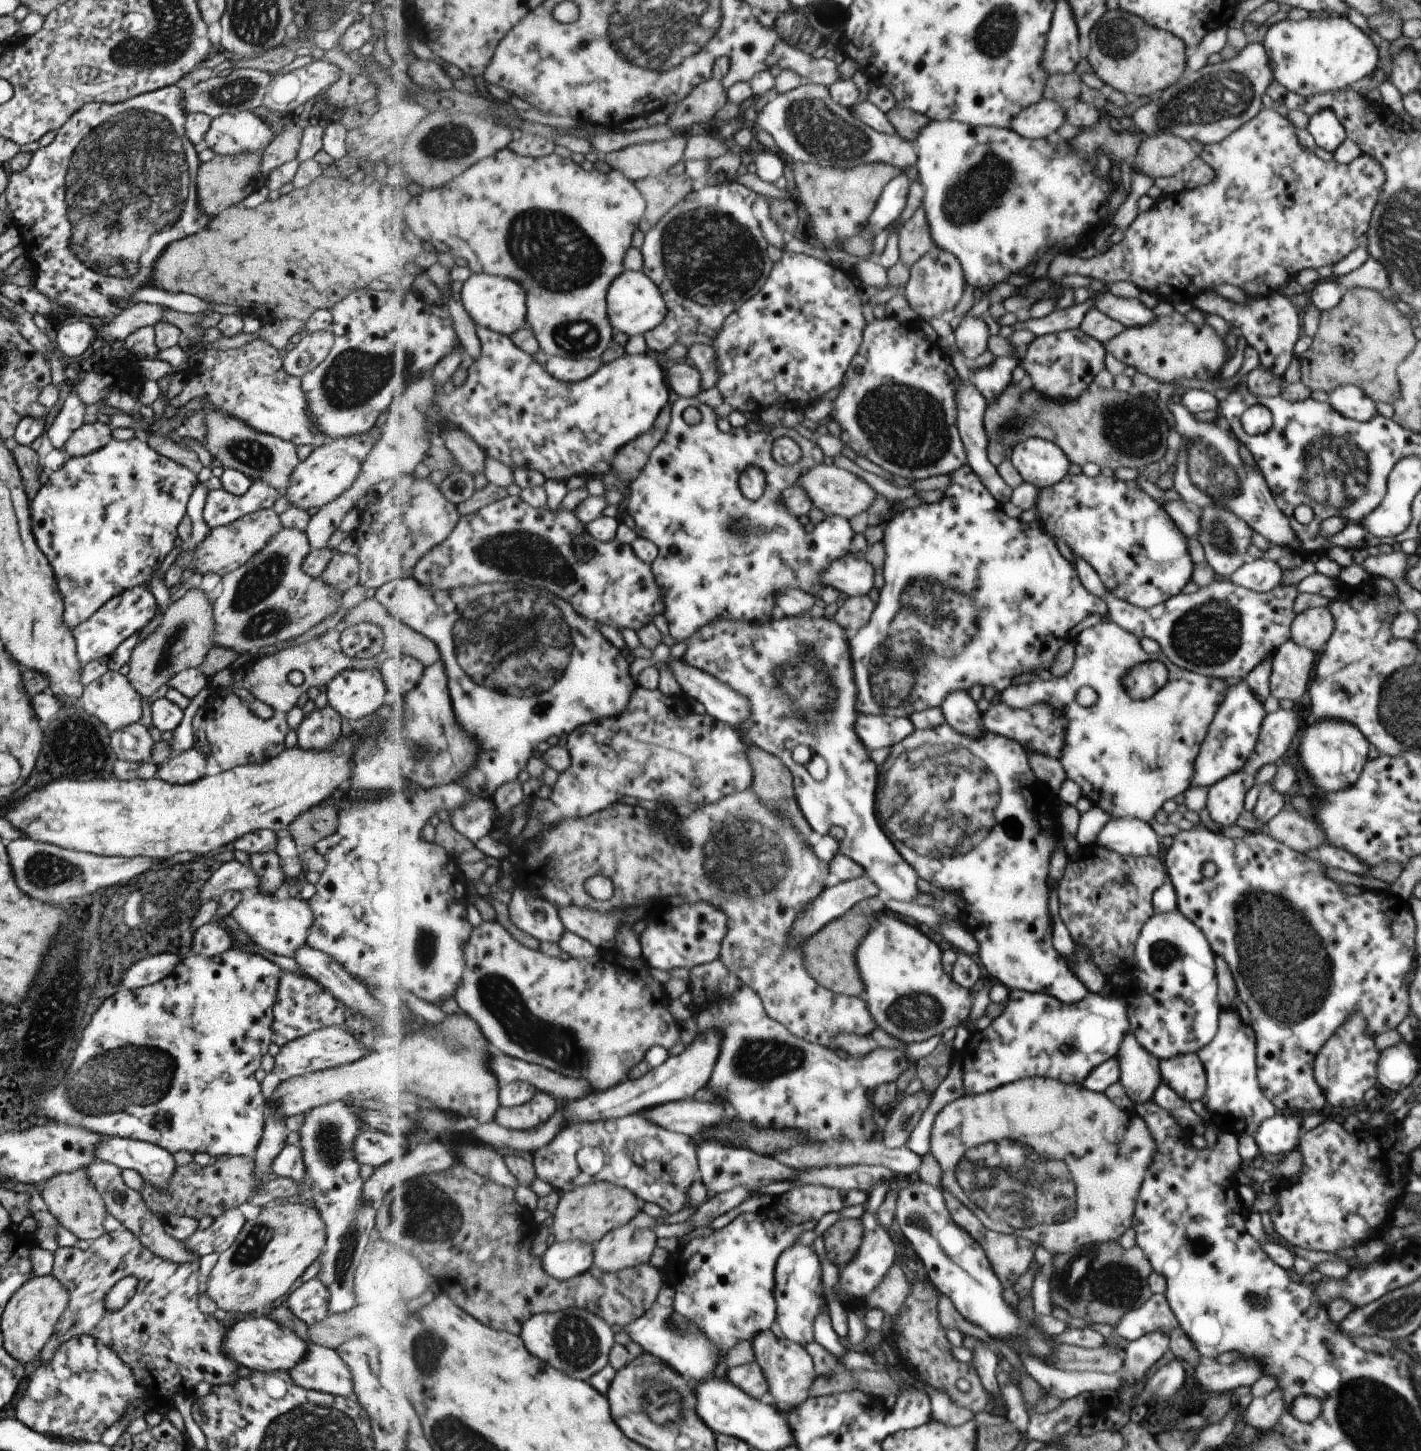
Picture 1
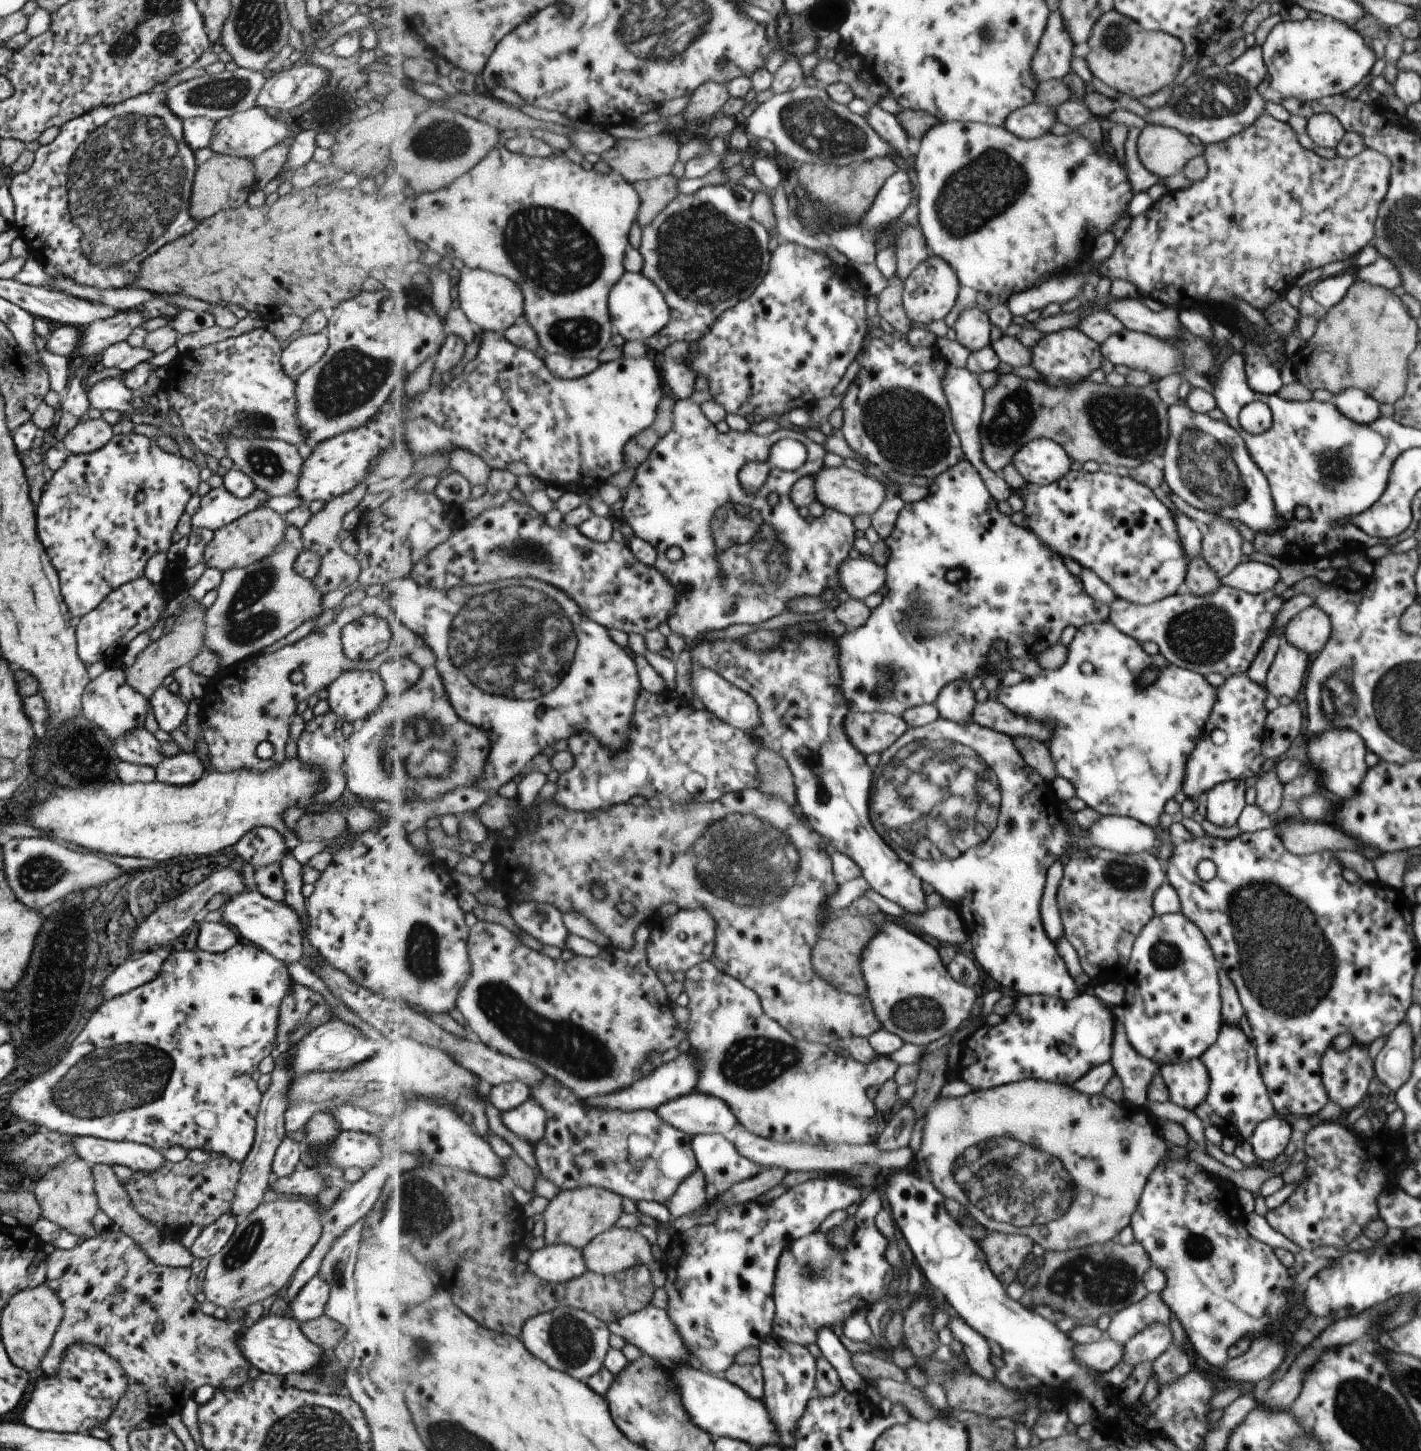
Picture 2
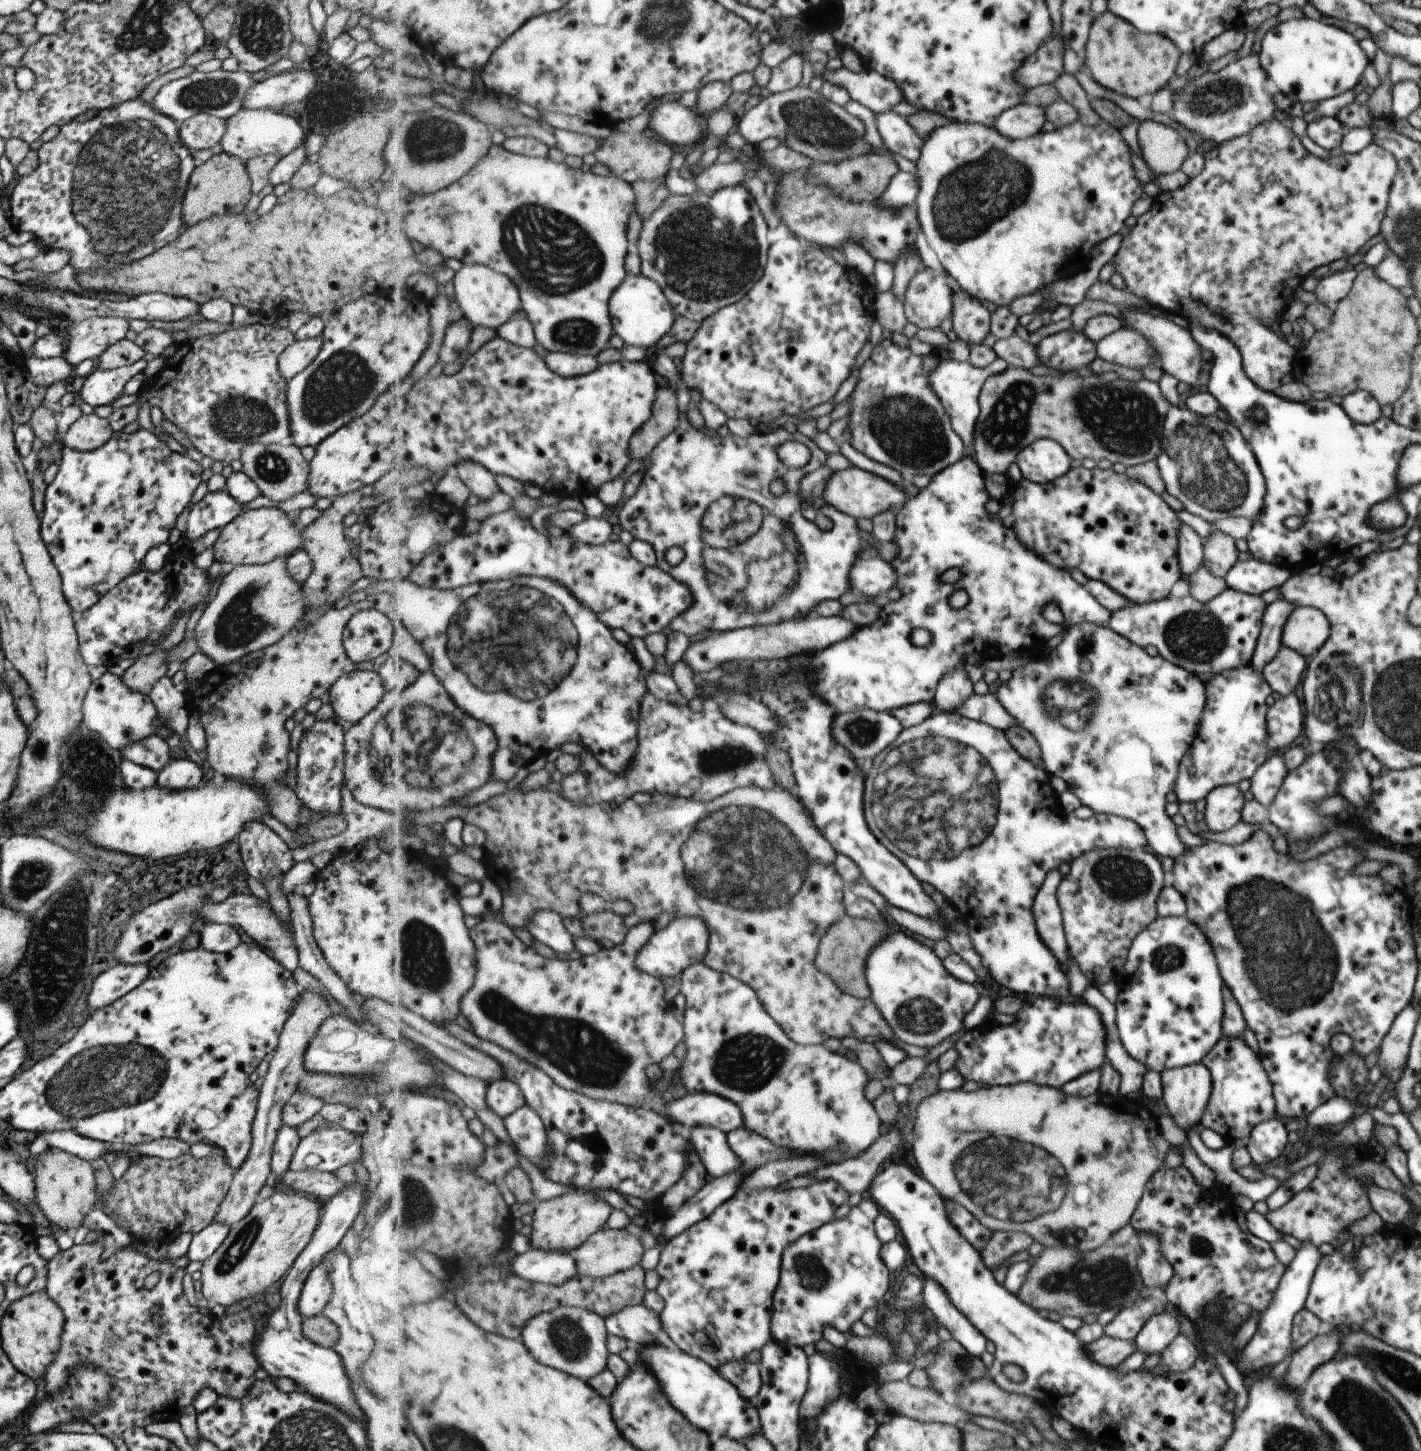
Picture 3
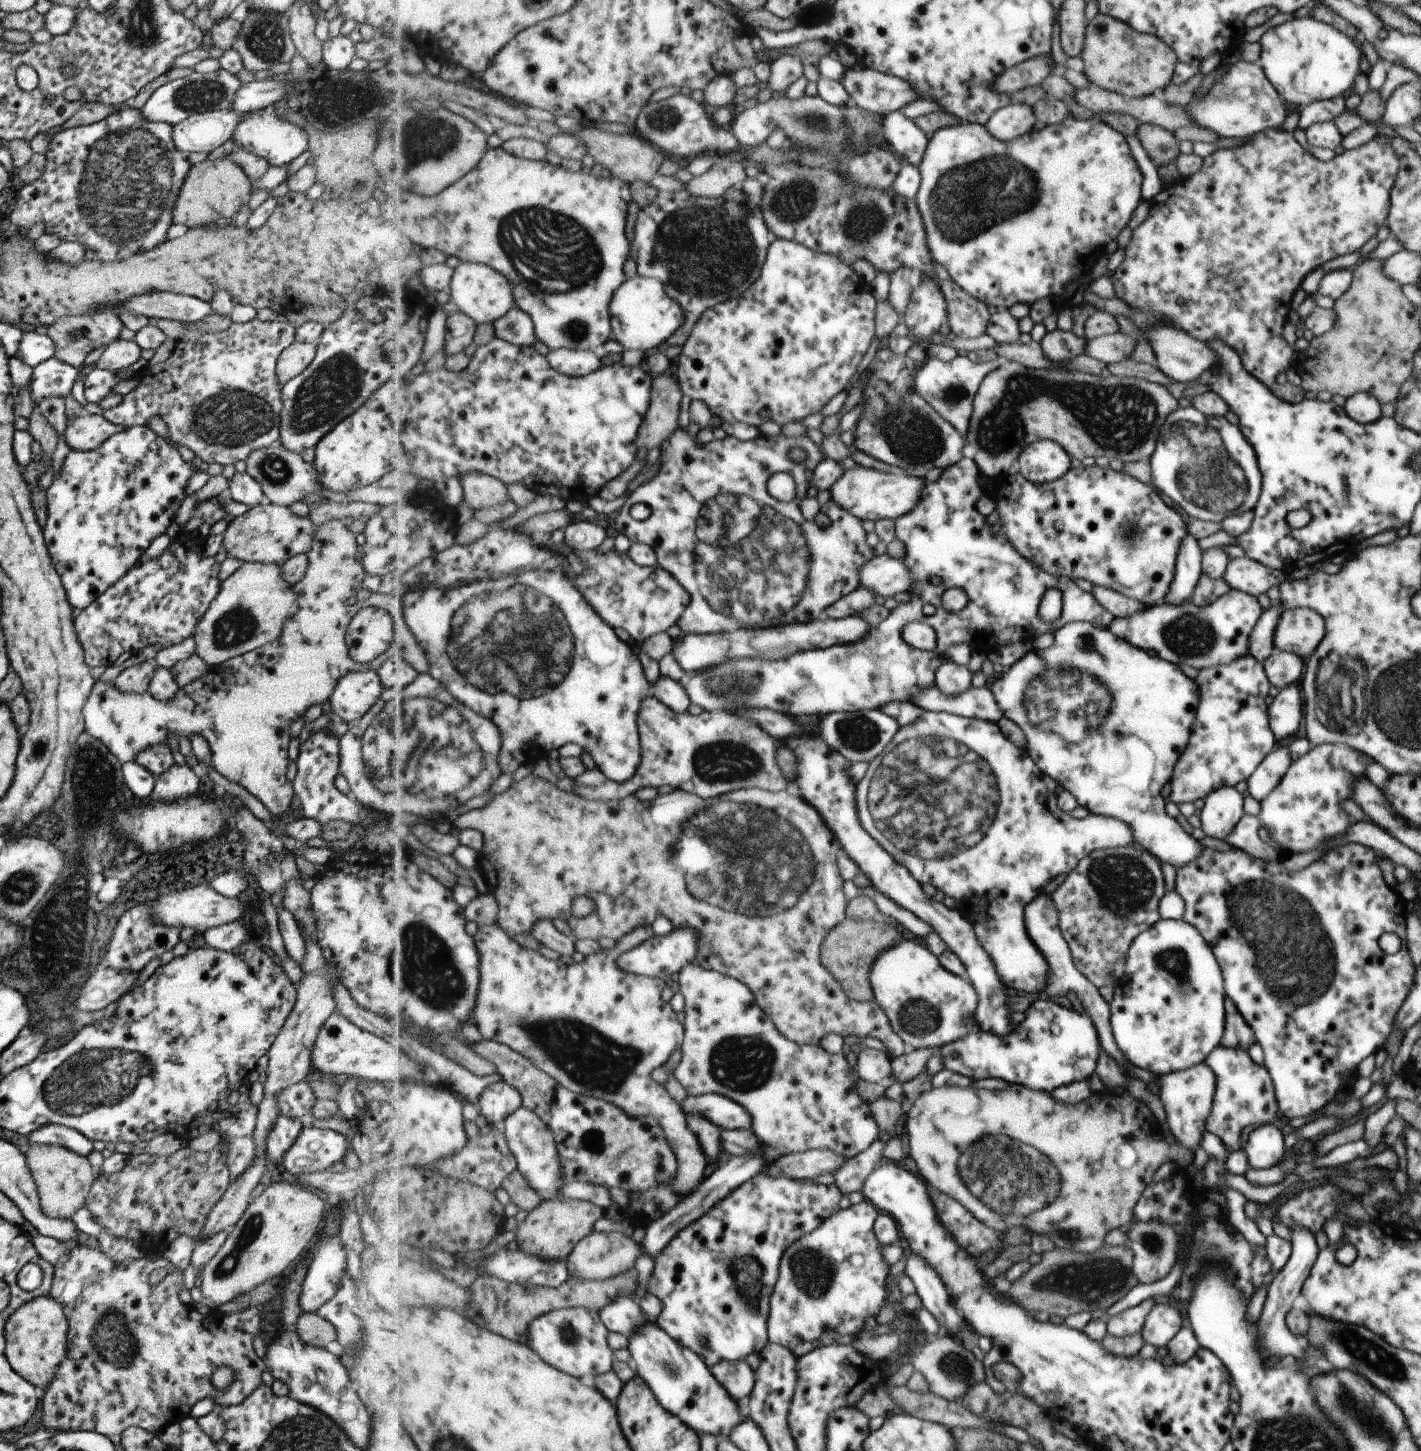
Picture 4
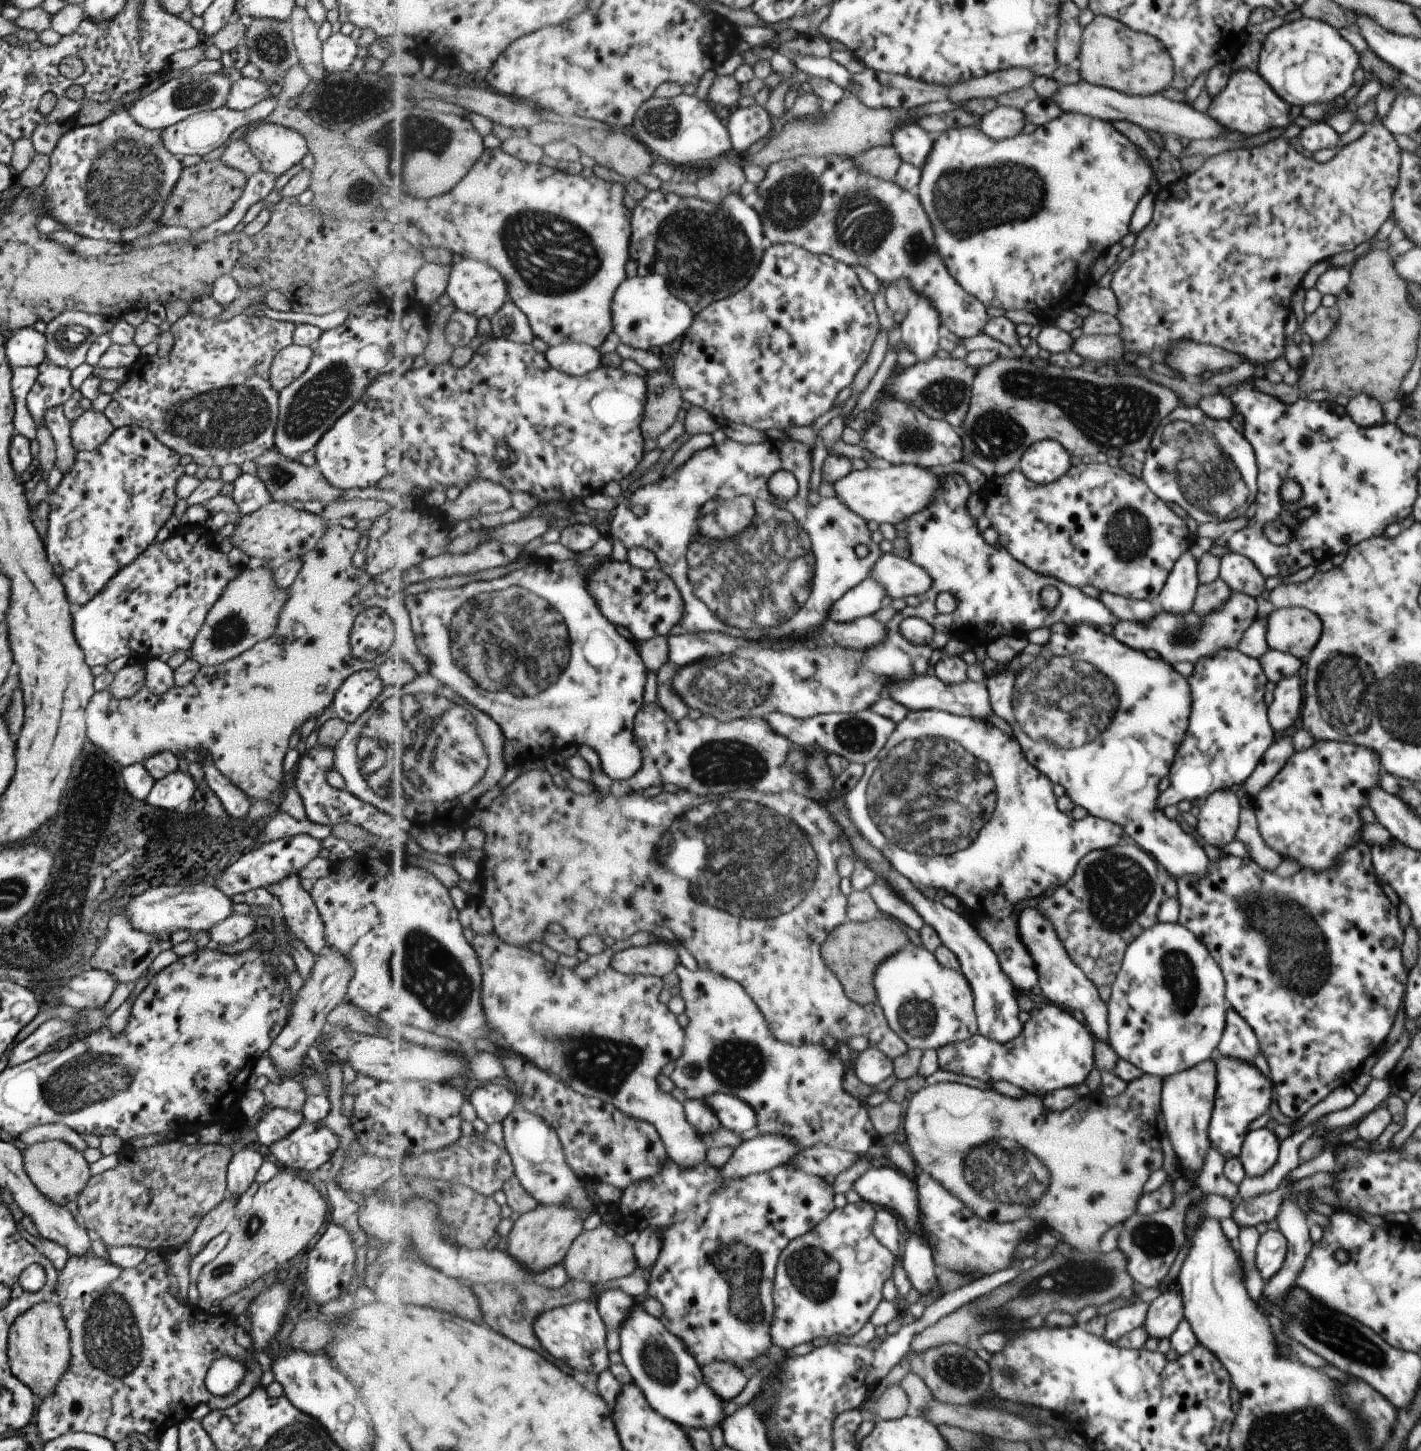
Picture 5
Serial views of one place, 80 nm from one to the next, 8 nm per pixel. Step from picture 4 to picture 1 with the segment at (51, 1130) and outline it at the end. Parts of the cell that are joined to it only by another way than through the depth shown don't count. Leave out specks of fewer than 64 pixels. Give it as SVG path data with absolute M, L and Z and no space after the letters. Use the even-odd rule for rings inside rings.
M107 1137L94 1145L94 1160L107 1161L120 1169L138 1172L155 1189L166 1186L176 1168L173 1155L150 1142Z

